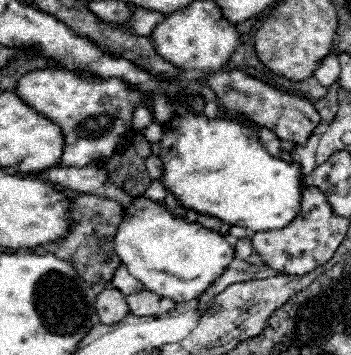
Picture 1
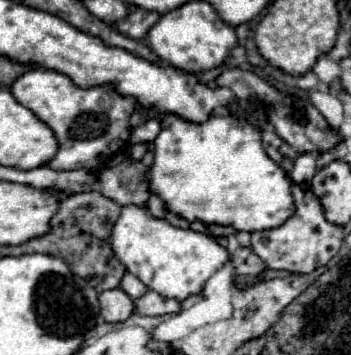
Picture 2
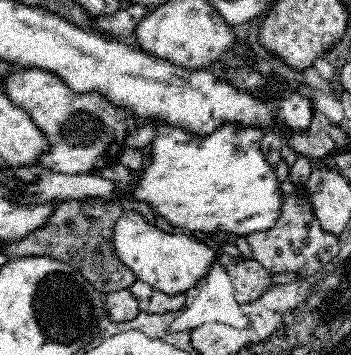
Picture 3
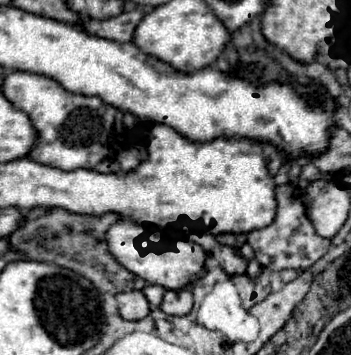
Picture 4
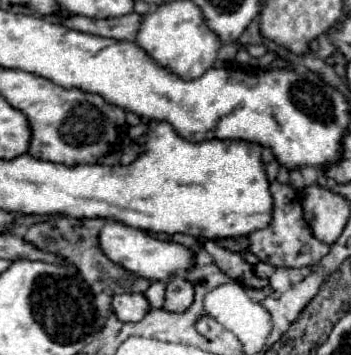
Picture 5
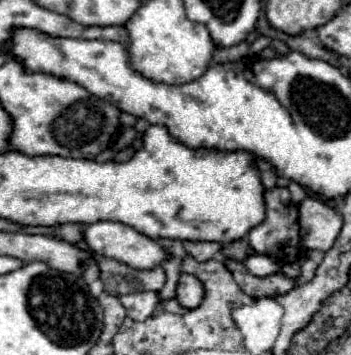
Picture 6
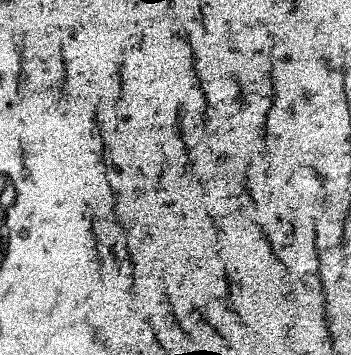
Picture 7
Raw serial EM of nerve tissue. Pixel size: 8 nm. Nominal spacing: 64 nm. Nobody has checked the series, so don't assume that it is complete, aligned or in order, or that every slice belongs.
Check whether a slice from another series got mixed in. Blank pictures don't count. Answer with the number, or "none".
7

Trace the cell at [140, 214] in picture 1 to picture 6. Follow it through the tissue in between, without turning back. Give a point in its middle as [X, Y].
[112, 239]

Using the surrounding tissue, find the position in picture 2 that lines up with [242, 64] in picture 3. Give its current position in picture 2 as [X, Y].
[239, 66]

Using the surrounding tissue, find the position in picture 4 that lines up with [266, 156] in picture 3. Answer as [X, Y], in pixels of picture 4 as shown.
[268, 159]

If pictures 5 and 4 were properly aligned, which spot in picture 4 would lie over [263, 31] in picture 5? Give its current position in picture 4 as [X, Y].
[268, 28]

